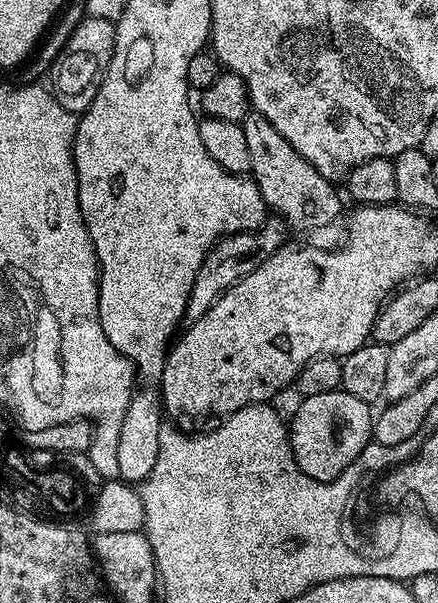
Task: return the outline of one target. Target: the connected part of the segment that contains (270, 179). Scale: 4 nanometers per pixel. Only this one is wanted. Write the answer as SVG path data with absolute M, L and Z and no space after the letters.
M258 113L248 114L241 124L245 141L249 144L250 178L261 189L261 197L268 208L287 224L288 228L299 231L315 231L335 219L339 211L339 195L335 192L336 184L330 179L321 177L267 118Z

